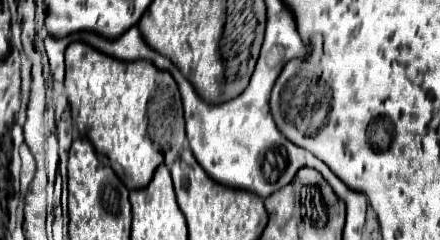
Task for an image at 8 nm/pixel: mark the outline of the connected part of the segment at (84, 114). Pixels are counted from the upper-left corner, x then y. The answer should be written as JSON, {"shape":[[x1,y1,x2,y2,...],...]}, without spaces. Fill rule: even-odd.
{"shape":[[71,43,65,51,65,93,73,111,73,121,83,137,87,137,99,155,109,159,111,169,115,169,117,177,123,181,127,189,143,189,149,185,155,169,163,163,163,155,157,145,149,139,147,133,147,103,151,93,155,91,157,67,149,61,119,61,91,49,85,43]]}

